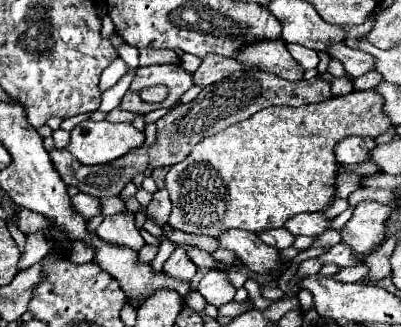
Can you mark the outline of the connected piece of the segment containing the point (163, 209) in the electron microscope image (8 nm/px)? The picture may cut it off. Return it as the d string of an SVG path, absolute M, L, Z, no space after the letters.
M162 188L162 190L158 190L158 192L154 194L152 202L148 204L148 214L152 214L156 222L166 224L166 220L168 220L168 216L170 216L170 208L172 208L172 202L170 202L170 198L168 198L168 190Z

